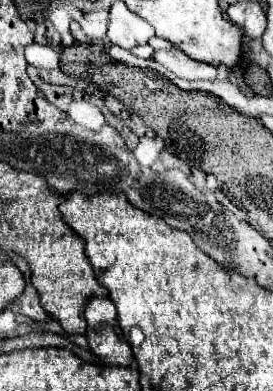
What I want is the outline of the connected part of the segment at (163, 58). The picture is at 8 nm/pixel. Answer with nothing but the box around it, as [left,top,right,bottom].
[154,50,218,80]

